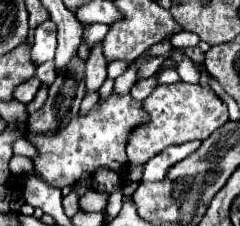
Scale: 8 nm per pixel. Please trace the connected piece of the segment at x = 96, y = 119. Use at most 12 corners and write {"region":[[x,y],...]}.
{"region":[[113,91],[53,135],[25,133],[33,175],[57,189],[83,173],[127,181],[127,133],[143,101]]}

